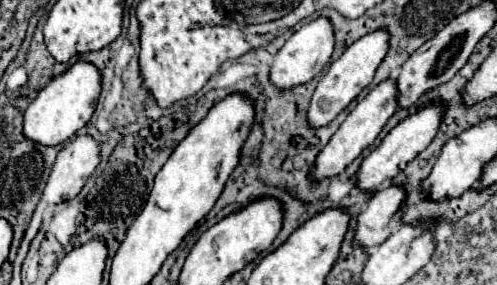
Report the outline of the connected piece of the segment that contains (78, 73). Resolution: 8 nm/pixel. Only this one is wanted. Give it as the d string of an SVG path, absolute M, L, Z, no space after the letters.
M77 61L63 75L51 79L51 83L43 87L37 99L27 107L25 117L23 117L25 139L45 145L45 147L55 147L71 139L83 127L83 121L91 119L99 93L101 93L101 75L97 67L87 61Z

